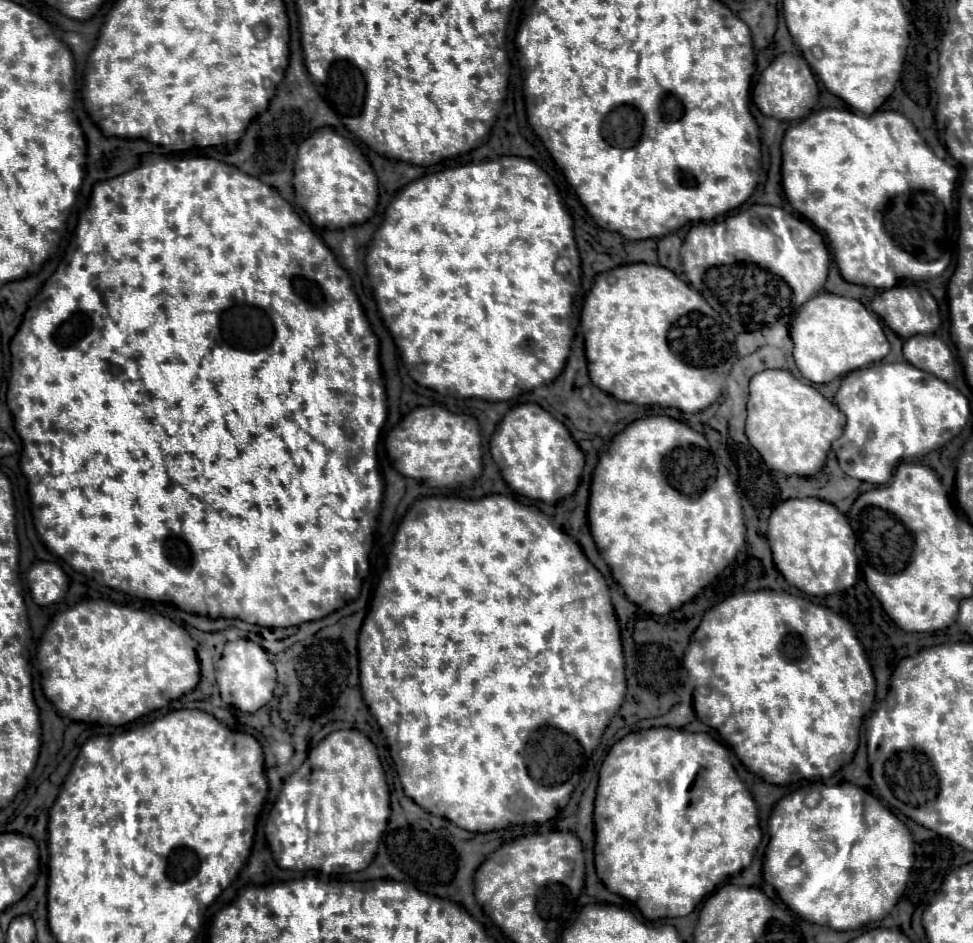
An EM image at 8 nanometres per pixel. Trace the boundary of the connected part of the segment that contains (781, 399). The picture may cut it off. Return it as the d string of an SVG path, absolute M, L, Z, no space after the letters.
M764 370L752 376L746 416L746 436L768 468L784 474L814 476L830 452L832 440L844 430L846 418L834 402L788 370Z

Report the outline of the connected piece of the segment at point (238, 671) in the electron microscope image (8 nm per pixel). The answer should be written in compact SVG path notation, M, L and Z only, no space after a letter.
M240 638L236 642L226 642L224 654L216 664L216 682L226 704L236 706L242 712L256 712L272 698L272 688L276 686L276 670L262 646Z

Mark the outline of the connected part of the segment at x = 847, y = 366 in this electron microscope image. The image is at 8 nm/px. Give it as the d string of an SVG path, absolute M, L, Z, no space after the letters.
M822 292L810 298L792 320L790 336L794 342L794 360L802 376L812 384L832 382L834 378L880 362L888 352L890 344L882 330L880 318L866 310L862 302L846 296Z

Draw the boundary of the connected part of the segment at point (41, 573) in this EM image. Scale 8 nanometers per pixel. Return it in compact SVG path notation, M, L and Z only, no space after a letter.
M36 562L28 572L28 586L34 602L48 606L66 594L68 576L54 562Z

